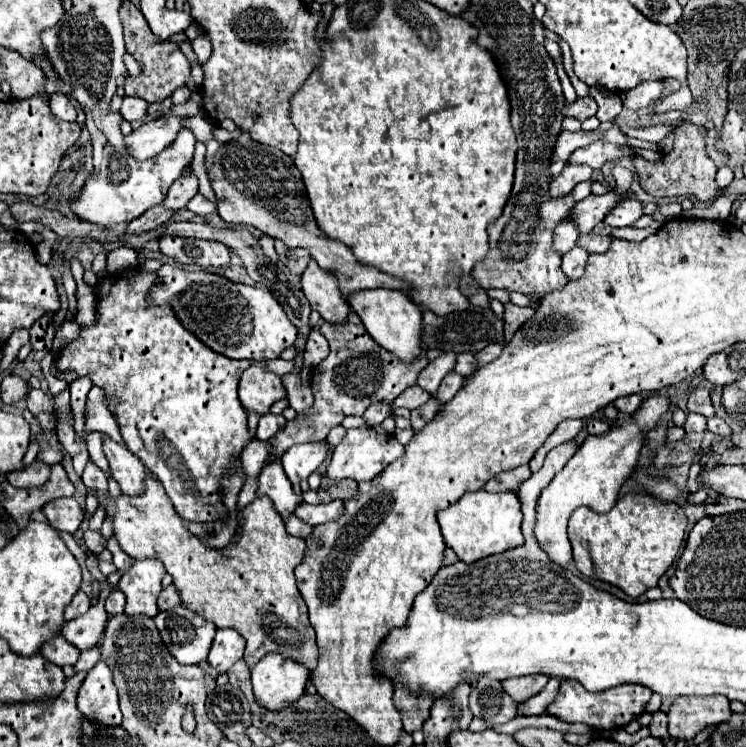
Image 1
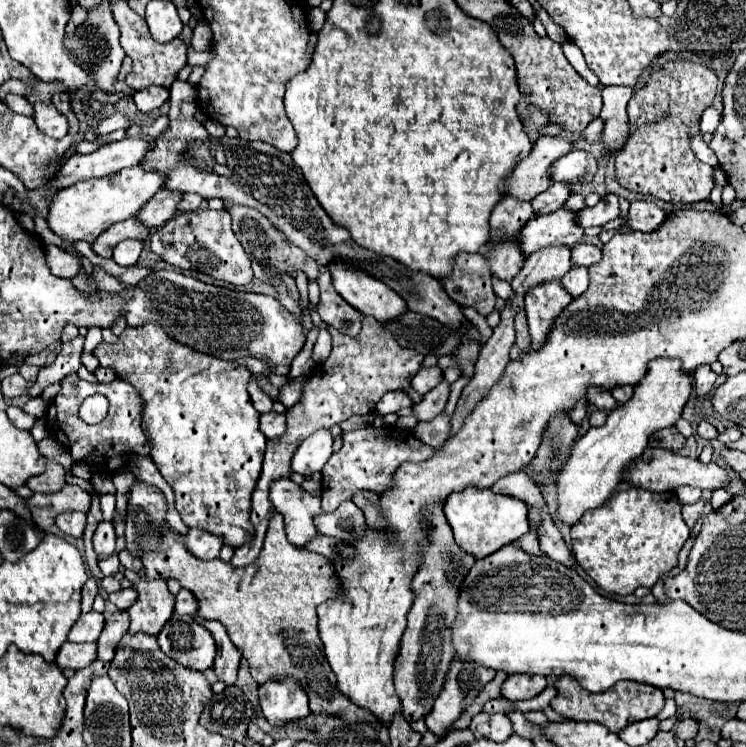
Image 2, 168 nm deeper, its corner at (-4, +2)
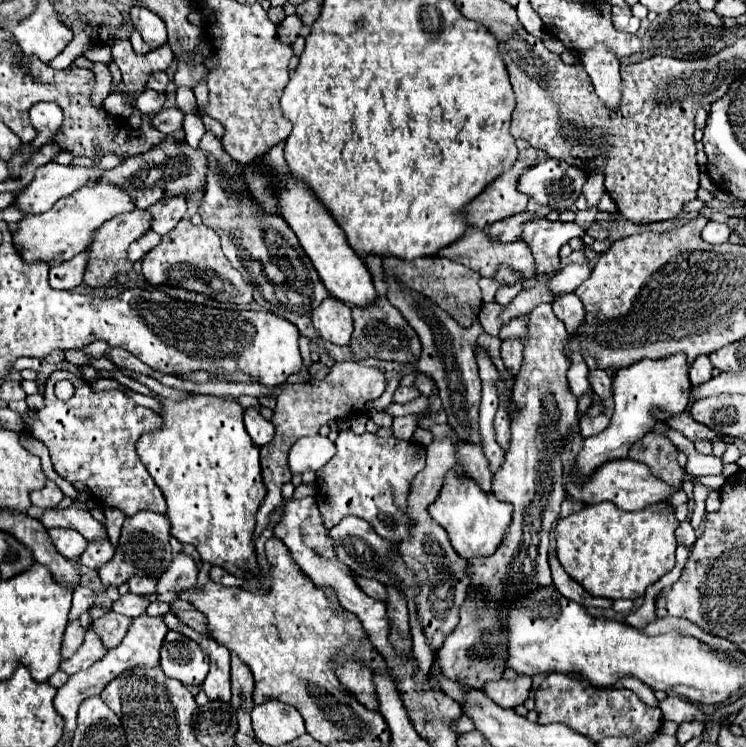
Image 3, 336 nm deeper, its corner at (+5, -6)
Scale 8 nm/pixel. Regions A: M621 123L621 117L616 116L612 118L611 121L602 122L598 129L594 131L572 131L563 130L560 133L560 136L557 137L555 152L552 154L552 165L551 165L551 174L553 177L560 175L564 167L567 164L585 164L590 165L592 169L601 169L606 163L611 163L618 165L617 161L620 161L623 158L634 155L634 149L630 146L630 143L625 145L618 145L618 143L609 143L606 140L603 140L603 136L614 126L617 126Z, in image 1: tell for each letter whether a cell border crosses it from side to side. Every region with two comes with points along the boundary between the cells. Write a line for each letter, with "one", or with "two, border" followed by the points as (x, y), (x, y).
A: two, border (602, 140), (598, 138), (580, 146), (569, 157), (569, 163)

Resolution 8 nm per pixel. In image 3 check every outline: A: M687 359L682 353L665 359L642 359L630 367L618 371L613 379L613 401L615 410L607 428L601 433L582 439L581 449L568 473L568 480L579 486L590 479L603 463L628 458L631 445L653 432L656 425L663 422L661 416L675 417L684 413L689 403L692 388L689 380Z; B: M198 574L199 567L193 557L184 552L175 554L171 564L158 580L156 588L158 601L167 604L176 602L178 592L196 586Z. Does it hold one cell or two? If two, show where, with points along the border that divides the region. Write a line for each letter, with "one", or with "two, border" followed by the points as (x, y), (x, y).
A: one
B: one

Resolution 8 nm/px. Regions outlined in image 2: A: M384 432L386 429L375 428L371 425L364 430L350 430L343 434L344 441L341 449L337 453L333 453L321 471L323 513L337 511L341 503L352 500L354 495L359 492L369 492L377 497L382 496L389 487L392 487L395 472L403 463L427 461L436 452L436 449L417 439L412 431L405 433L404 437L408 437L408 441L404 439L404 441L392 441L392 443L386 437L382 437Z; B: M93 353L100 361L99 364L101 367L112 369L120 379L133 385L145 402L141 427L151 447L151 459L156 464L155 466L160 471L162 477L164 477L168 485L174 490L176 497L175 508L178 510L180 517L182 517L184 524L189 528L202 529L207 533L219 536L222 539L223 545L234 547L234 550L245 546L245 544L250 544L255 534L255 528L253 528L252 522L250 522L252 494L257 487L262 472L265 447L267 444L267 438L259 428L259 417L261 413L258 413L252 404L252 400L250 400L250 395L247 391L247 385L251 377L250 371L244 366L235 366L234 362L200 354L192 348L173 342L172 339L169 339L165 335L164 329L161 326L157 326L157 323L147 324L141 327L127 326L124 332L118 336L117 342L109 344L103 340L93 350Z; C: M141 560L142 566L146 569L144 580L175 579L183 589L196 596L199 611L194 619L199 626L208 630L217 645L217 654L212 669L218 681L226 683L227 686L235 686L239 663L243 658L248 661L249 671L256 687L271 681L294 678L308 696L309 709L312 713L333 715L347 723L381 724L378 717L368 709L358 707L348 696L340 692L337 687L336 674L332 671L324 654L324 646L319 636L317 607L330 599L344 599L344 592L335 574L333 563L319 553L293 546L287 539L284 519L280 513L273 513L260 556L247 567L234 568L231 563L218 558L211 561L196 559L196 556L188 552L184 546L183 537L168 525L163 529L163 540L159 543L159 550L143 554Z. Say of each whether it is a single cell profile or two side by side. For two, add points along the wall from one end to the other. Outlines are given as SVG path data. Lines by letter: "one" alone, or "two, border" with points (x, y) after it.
A: one
B: one
C: two, border (197, 615), (217, 620), (226, 629), (229, 639), (243, 657)

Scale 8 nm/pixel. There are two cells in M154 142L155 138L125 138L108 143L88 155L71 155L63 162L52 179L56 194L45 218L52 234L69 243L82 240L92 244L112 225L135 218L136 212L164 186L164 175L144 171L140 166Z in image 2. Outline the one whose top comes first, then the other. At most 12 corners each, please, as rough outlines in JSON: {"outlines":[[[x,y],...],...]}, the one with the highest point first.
{"outlines":[[[155,138],[108,143],[71,155],[52,179],[54,193],[140,165]],[[125,168],[57,191],[48,229],[92,244],[135,218],[164,175]]]}

